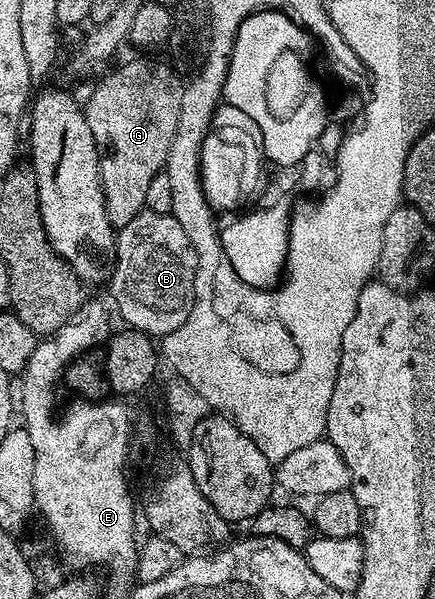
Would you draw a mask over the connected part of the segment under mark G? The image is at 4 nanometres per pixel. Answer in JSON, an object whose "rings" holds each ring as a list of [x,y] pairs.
{"rings":[[[137,58],[134,62],[119,67],[118,70],[110,69],[104,75],[106,78],[90,92],[89,103],[87,101],[84,103],[85,119],[91,128],[91,136],[95,136],[98,147],[103,151],[101,187],[105,193],[107,216],[115,228],[131,224],[131,220],[135,220],[135,216],[141,214],[145,209],[147,188],[151,180],[155,180],[155,176],[162,173],[168,163],[171,144],[179,128],[183,93],[183,82],[181,86],[180,80],[173,75],[174,67],[169,66],[164,66],[161,62],[148,62],[145,58]]]}

